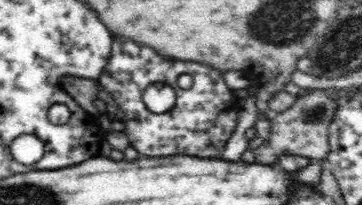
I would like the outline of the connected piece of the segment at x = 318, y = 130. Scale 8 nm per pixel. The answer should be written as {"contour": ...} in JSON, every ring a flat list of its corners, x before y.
{"contour":[[314,89,304,91,294,105,279,113,271,121,268,140,253,149,255,162,264,166,277,164,280,157,298,155,313,159,325,159,329,152,328,126,340,105,339,99,330,96,334,89]]}

